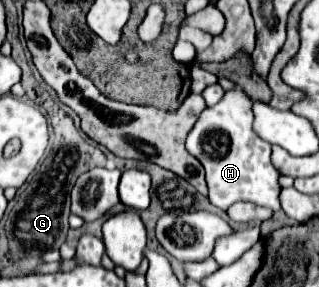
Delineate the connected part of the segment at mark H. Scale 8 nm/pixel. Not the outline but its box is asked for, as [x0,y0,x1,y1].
[187,88,279,210]

